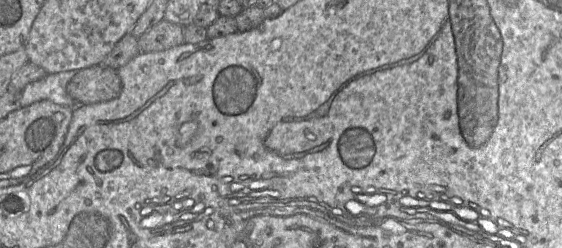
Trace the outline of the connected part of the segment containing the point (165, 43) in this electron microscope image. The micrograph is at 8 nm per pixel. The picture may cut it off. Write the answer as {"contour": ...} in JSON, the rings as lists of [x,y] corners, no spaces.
{"contour":[[[163,19],[137,38],[140,53],[168,50],[184,43],[183,27]]]}

